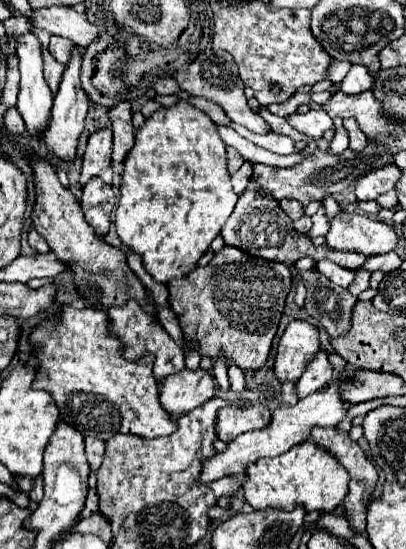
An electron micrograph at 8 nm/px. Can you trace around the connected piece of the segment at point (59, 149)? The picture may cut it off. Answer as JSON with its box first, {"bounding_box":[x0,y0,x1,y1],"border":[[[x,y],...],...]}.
{"bounding_box":[44,46,90,160],"border":[[[74,46],[72,50],[72,56],[70,56],[70,62],[66,64],[66,70],[62,74],[62,82],[60,82],[60,90],[58,94],[54,96],[54,104],[52,104],[52,114],[50,114],[50,126],[44,134],[44,142],[46,142],[46,148],[52,156],[60,158],[60,160],[72,160],[76,156],[76,146],[78,146],[78,138],[84,130],[84,118],[86,118],[86,112],[90,108],[90,100],[88,100],[88,94],[84,92],[82,88],[82,82],[80,82],[80,66],[82,66],[82,48],[80,46]]]}

